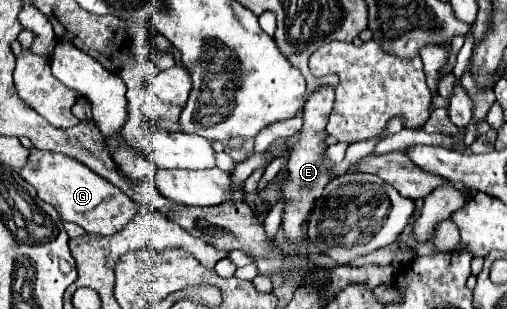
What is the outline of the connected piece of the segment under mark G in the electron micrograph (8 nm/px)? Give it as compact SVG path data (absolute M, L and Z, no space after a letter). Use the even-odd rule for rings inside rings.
M33 148L27 166L21 170L21 176L37 190L41 200L51 204L59 212L63 220L79 224L89 234L101 234L101 236L115 234L137 212L137 204L125 192L121 192L117 186L109 184L105 178L85 168L85 164L71 160L69 156L63 154L41 152Z

